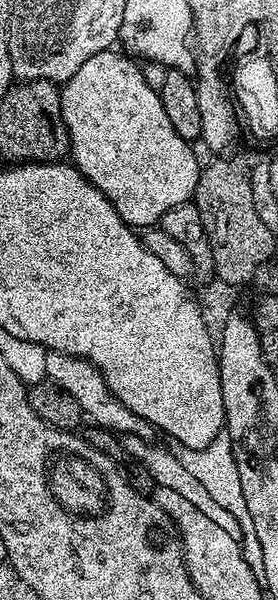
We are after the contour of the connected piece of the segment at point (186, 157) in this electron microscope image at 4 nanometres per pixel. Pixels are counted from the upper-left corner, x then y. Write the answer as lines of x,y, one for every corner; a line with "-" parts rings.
111,48
80,64
76,76
61,87
62,115
70,137
69,157
78,171
120,212
122,219
135,228
150,228
161,223
168,208
191,201
198,183
199,168
189,141
181,139
172,128
159,91
148,88
142,67
133,57
117,54

